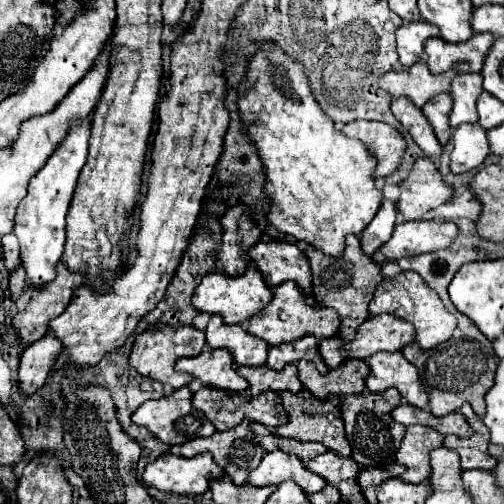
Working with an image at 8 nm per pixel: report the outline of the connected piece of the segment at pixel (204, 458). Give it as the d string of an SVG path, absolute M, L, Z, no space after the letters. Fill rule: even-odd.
M166 453L146 465L142 481L146 487L156 487L176 495L202 495L210 481L222 475L224 471L214 463L210 453L192 459Z

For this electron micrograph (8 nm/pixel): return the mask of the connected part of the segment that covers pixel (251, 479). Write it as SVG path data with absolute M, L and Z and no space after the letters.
M284 451L266 453L262 457L260 465L248 475L248 483L256 485L256 487L278 485L286 479L298 483L306 495L316 493L316 491L324 489L324 485L326 485L326 481L320 475L316 475L304 467L302 459L292 457Z

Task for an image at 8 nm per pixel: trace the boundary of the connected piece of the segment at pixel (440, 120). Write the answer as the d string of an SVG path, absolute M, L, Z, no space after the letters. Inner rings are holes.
M440 93L434 99L430 99L424 107L422 113L432 125L440 145L446 145L450 139L450 125L448 125L448 115L452 111L452 99L448 93Z

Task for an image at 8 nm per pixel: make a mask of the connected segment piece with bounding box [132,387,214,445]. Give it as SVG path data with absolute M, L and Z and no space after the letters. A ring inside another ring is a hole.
M188 387L176 389L170 395L164 395L160 399L154 401L146 401L140 409L136 409L136 413L132 415L132 421L136 425L146 427L148 431L154 433L154 437L166 445L182 445L186 441L192 441L196 437L208 437L214 433L214 425L206 419L206 415L202 415L198 409L192 407L190 403L192 393L188 391Z

